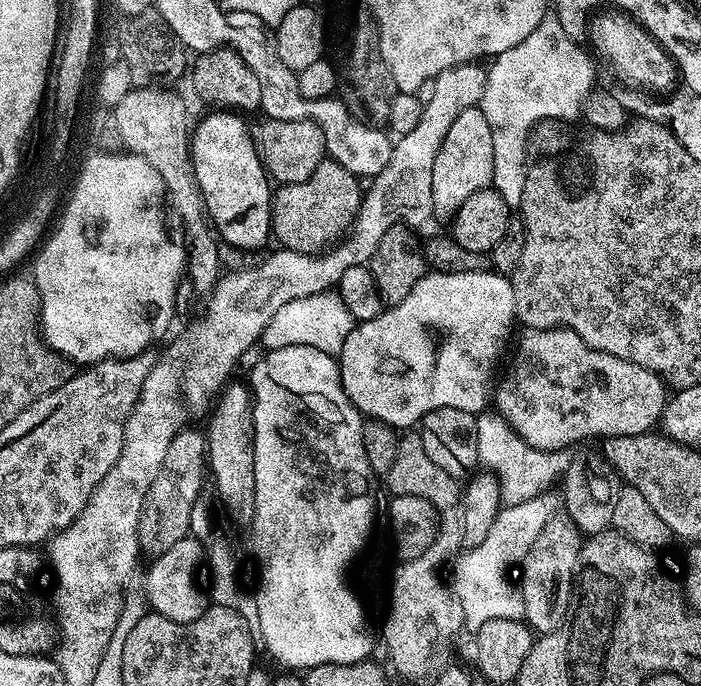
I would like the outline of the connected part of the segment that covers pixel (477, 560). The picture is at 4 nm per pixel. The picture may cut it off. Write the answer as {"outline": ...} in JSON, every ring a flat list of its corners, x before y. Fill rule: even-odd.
{"outline":[[552,494,535,496,521,504,501,507,490,530,486,530,486,538,482,538,478,546,461,551,461,556,452,568,450,587,464,615,465,629,478,629,482,622,490,622,494,618,518,620,523,617,524,603,520,601,517,585,508,581,508,567,523,561,534,538,538,538,557,508,557,497,555,500]]}

